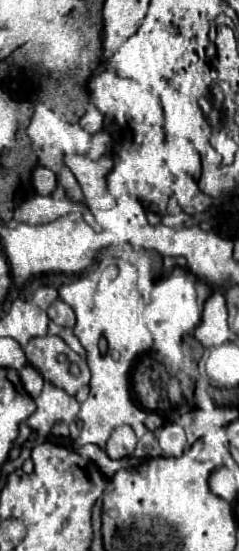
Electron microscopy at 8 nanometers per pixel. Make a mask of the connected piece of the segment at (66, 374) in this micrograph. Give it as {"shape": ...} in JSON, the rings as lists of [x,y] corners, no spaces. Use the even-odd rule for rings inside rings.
{"shape":[[[35,337],[27,343],[25,355],[29,365],[35,367],[43,379],[61,387],[69,395],[75,395],[89,383],[87,361],[71,351],[61,337]]]}

